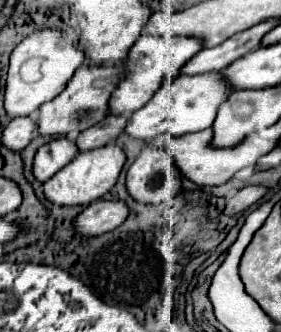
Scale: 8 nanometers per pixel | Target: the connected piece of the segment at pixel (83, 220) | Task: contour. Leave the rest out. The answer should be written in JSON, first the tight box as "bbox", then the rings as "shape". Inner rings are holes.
{"bbox":[72,200,128,238],"shape":[[[96,200],[88,208],[84,208],[72,222],[74,232],[82,238],[100,236],[118,228],[128,216],[128,208],[124,202],[116,200]]]}

